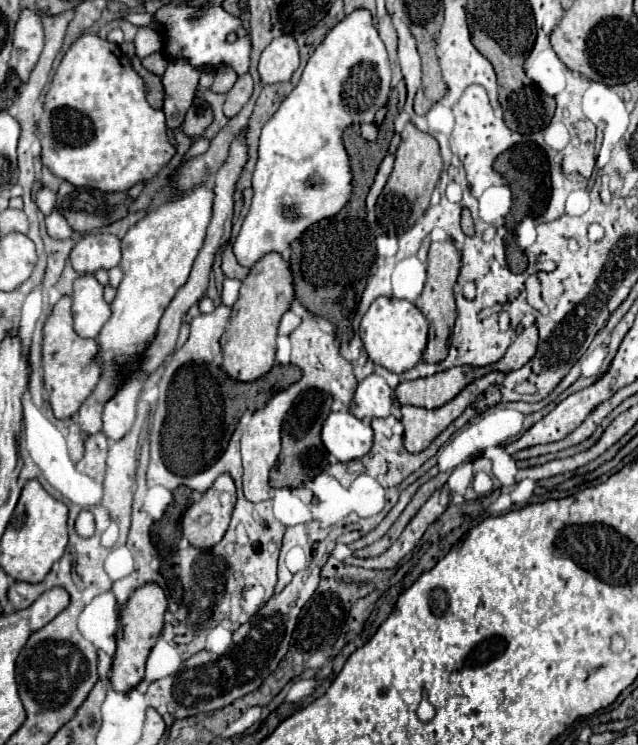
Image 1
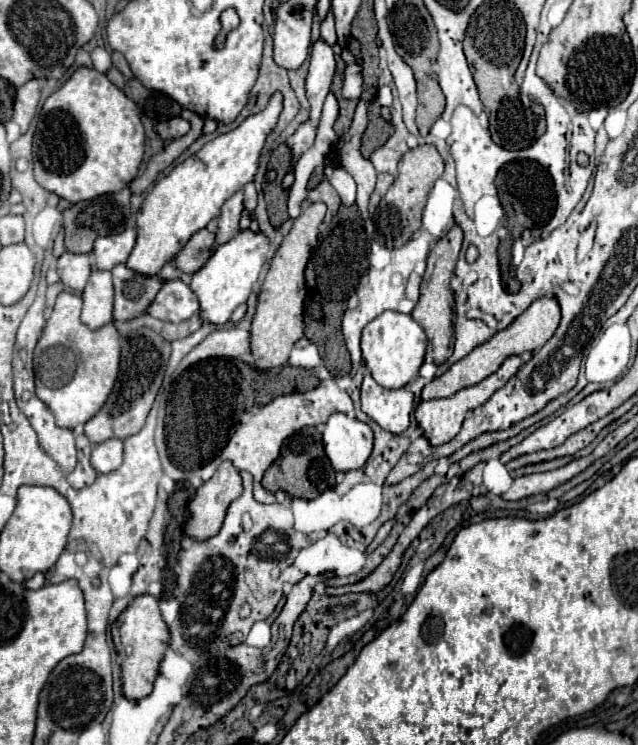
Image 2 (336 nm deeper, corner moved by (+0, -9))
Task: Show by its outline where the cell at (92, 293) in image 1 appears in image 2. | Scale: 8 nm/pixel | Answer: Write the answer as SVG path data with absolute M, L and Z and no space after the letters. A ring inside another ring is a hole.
M92 271L82 293L82 301L82 323L86 323L86 327L98 329L106 323L112 323L114 289L110 271Z

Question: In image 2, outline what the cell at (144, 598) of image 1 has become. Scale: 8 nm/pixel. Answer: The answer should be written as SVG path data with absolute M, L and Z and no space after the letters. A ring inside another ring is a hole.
M152 595L136 597L126 607L126 611L116 619L112 633L114 633L114 647L122 655L122 691L124 691L124 697L130 701L142 699L152 691L152 683L158 675L160 659L164 657L164 651L168 649L168 641L170 641L170 631L160 615L156 597L152 597Z

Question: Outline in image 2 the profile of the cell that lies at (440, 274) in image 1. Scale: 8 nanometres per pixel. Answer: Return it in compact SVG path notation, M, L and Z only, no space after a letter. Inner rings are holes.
M452 227L430 251L428 267L420 285L420 299L412 311L412 317L420 323L424 333L428 335L428 343L434 351L434 363L444 363L450 357L450 337L452 337L452 317L454 317L454 293L450 289L450 279L454 277L458 253L462 247L462 231L460 227Z

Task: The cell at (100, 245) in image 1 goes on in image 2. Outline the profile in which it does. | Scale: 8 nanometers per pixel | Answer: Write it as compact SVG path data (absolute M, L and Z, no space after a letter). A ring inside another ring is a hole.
M126 229L124 233L118 235L108 235L108 237L98 237L94 241L92 249L92 269L100 271L112 271L118 263L126 263L128 255L132 253L136 243L136 231Z

